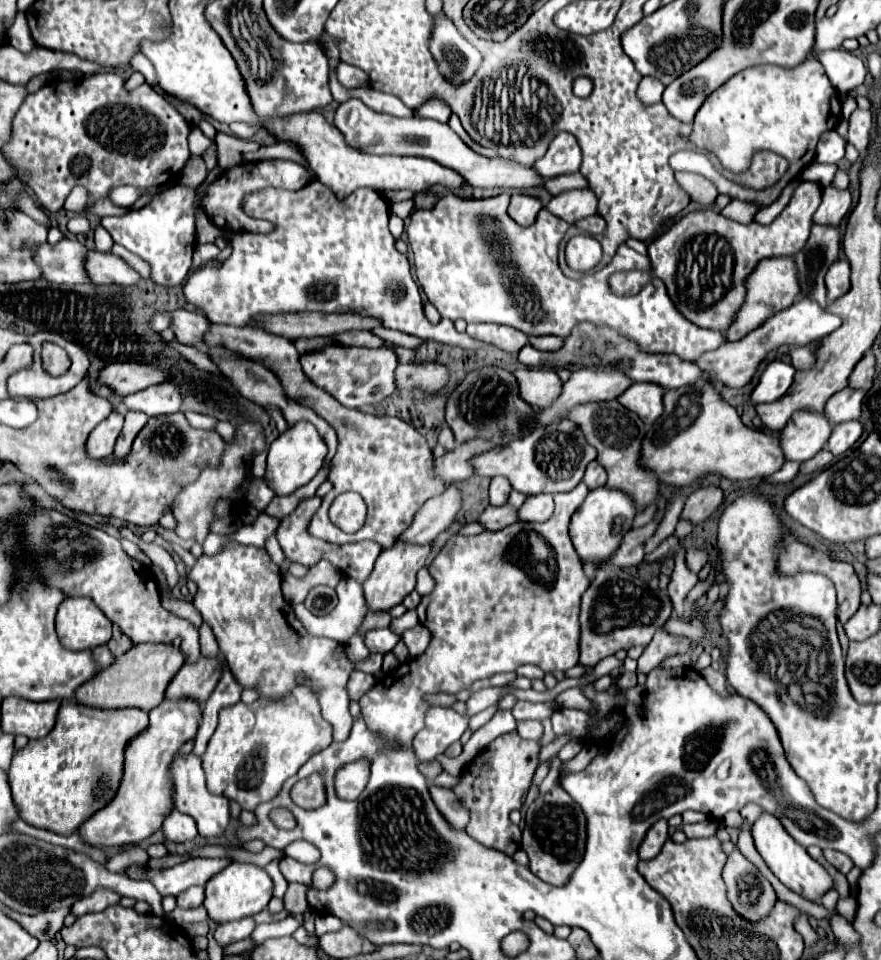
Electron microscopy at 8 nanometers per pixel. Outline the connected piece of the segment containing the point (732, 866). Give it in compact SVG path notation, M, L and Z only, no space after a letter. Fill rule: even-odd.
M735 850L727 858L727 864L723 868L723 880L733 910L749 922L765 918L777 902L771 884L739 850Z

